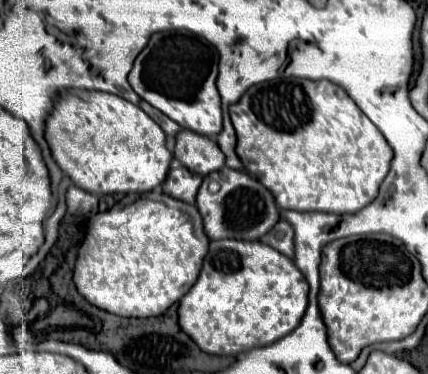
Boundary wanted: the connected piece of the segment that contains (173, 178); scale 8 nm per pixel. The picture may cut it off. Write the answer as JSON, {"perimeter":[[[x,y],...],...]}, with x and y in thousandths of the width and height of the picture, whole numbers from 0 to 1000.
{"perimeter":[[[416,447],[416,452],[393,457],[388,484],[379,489],[379,511],[407,532],[421,532],[439,548],[453,548],[453,527],[458,527],[467,489],[472,489],[467,468],[435,457],[435,447]]]}

